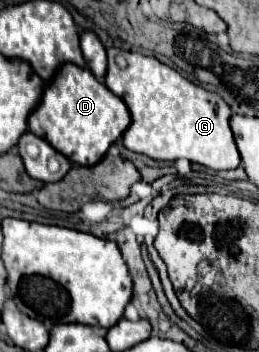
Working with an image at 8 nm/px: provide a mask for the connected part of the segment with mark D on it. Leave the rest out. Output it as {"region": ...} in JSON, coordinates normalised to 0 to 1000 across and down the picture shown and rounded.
{"region":[[[286,179],[224,190],[193,236],[178,236],[154,293],[108,332],[116,372],[185,401],[286,469],[371,469],[494,355],[502,321],[486,293],[417,259],[417,247],[386,236],[347,196]]]}

